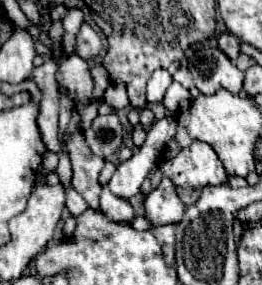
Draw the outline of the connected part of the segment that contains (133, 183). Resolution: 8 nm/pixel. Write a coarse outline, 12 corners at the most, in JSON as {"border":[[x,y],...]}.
{"border":[[173,117],[155,121],[129,161],[109,181],[113,195],[131,199],[173,139]]}

